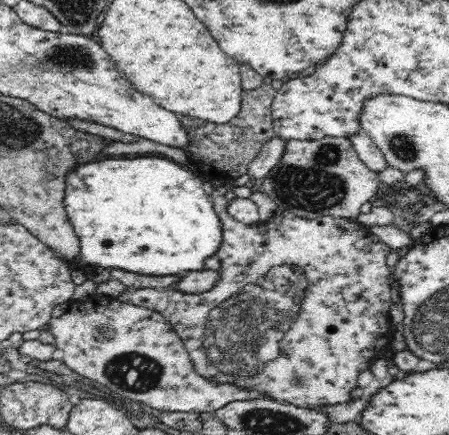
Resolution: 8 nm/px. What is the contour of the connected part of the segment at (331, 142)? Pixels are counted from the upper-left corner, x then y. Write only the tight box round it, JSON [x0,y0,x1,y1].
[259,136,380,220]

